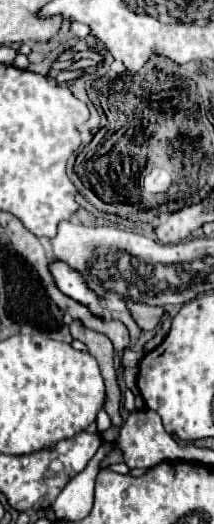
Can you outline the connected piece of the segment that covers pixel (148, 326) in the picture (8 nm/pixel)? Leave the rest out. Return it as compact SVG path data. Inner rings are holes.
M129 301L127 307L131 309L131 315L133 319L137 321L137 325L143 329L143 331L151 331L159 325L161 317L163 317L163 307L153 307L153 305L145 305L145 303L135 303L135 301Z

